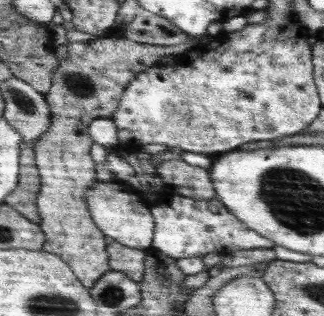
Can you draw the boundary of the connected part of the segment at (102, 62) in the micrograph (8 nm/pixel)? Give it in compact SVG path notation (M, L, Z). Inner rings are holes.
M110 35L107 38L96 38L88 42L68 42L67 58L59 61L60 69L55 71L54 85L45 94L54 116L51 128L44 137L41 137L40 141L31 144L35 149L36 166L39 168L43 180L40 197L36 198L41 213L40 227L45 235L42 250L53 252L62 260L67 261L77 279L89 289L101 275L105 275L110 270L109 254L106 250L109 239L95 225L93 217L89 213L87 201L85 201L85 192L91 188L91 184L96 179L95 163L90 155L93 139L88 132L89 125L97 117L111 117L113 112L117 111L121 96L129 82L135 79L137 74L158 65L158 61L163 55L173 54L183 58L187 57L196 47L197 45L193 41L185 41L177 45L156 46L137 43L123 37L123 35Z

